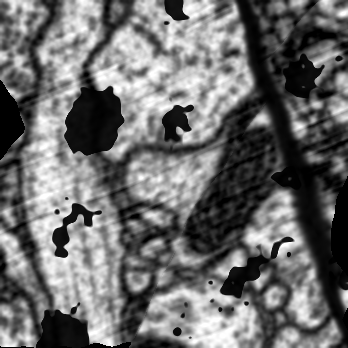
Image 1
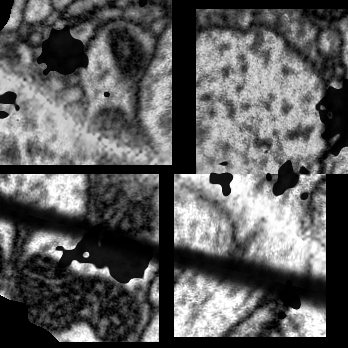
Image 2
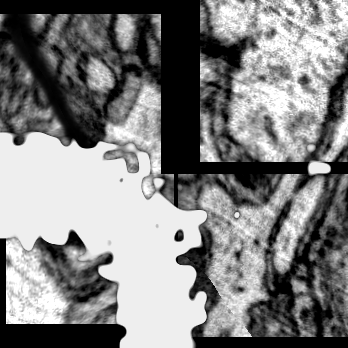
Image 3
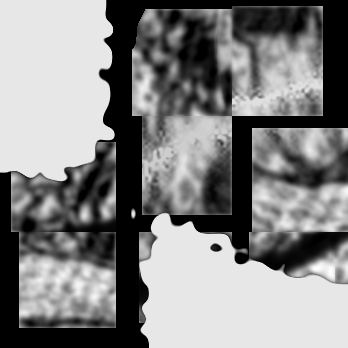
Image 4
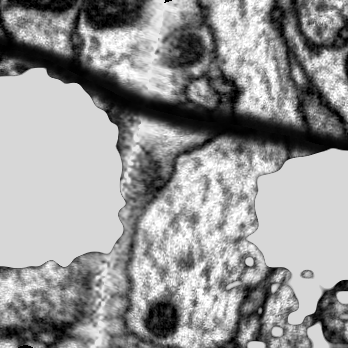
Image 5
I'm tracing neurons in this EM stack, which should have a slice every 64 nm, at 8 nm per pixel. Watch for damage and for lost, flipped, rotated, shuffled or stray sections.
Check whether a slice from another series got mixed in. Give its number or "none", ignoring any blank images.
3

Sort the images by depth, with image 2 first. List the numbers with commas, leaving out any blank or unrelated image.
2, 1, 4, 5

